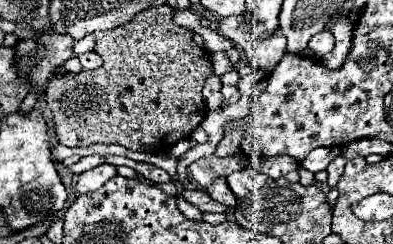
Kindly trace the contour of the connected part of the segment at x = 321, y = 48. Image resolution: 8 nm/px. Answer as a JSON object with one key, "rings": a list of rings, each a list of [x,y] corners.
{"rings":[[[323,29],[321,33],[313,35],[311,41],[309,41],[309,49],[311,49],[317,57],[323,57],[323,55],[327,55],[329,51],[333,51],[333,45],[335,45],[335,41],[333,41],[333,35],[331,35],[329,29]]]}

